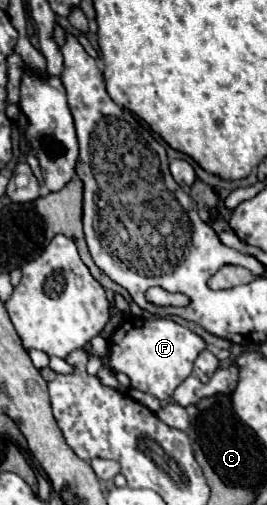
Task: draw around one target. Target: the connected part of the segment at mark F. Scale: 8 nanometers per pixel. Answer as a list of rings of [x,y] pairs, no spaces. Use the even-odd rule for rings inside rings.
[[[133,318],[123,322],[111,336],[107,360],[89,356],[87,374],[95,376],[97,370],[105,364],[113,372],[127,374],[131,378],[131,388],[147,392],[161,402],[169,402],[175,388],[191,376],[193,362],[203,350],[209,350],[209,344],[199,334],[169,318]]]

